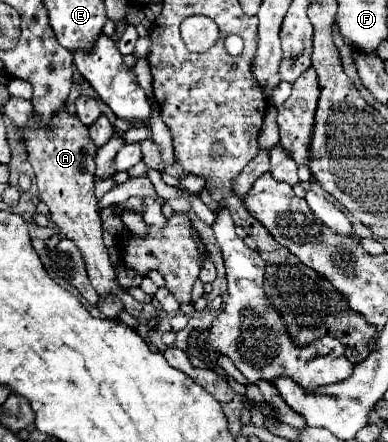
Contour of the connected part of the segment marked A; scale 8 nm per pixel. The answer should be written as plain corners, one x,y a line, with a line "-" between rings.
61,110
61,114
57,114
55,122
51,124
43,124
39,120
33,124
51,128
51,132
33,132
27,138
27,154
37,176
41,200
47,204
59,232
65,238
71,238
85,256
91,286
101,298
111,296
121,290
121,284
103,244
103,228
97,212
97,198
93,194
95,154
99,148
91,140
87,126
77,116
69,116
67,110

